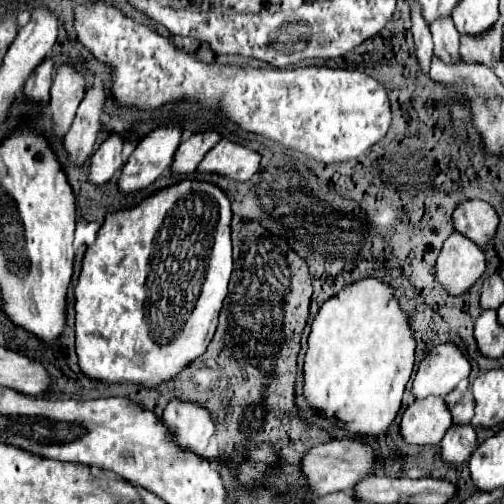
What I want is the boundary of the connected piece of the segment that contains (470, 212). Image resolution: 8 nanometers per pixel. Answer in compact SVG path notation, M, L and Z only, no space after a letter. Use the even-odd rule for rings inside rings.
M482 200L464 202L454 210L454 228L478 246L484 246L496 236L498 222L496 210Z

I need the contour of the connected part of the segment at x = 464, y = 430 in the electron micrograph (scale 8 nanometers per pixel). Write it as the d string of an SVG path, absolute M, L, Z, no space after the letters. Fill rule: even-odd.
M450 426L440 448L442 448L442 462L446 466L460 466L468 462L468 458L478 448L474 426Z

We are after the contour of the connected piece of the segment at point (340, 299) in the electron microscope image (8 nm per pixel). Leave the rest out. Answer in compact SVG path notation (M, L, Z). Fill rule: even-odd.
M374 278L354 282L324 302L312 322L304 358L304 400L318 416L330 422L342 422L352 436L380 438L400 410L402 394L414 368L414 348L416 342L408 326L408 314L398 306L392 288Z

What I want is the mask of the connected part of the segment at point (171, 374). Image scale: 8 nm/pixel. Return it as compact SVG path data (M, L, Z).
M190 180L174 184L170 188L164 188L156 194L152 194L150 198L142 200L136 208L110 214L104 220L96 242L92 244L92 248L86 250L86 256L82 262L82 274L80 274L80 280L76 286L76 354L78 354L78 366L84 376L88 376L90 380L96 380L100 384L106 384L106 386L130 382L130 384L136 384L138 388L154 390L154 388L174 380L190 362L194 362L198 356L202 356L206 352L206 346L210 344L210 340L214 336L214 330L218 324L218 314L220 314L222 302L228 294L228 282L230 282L230 274L232 274L230 220L232 220L232 212L230 212L230 202L228 202L226 194L212 184L190 182Z

